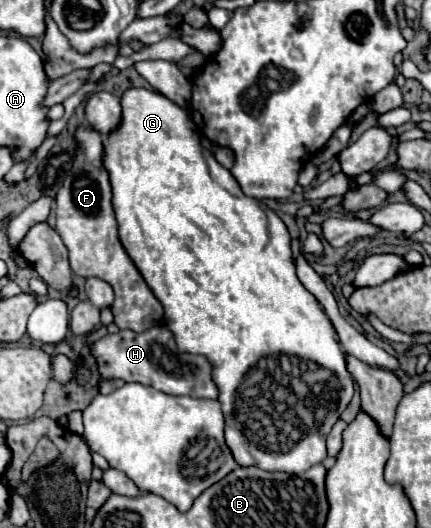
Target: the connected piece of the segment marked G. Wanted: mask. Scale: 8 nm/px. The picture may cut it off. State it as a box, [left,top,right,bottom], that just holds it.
[102,88,354,474]

